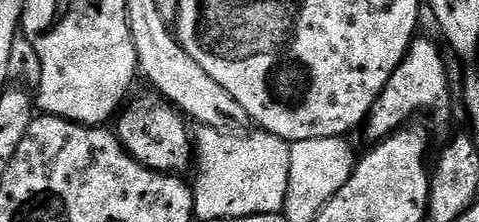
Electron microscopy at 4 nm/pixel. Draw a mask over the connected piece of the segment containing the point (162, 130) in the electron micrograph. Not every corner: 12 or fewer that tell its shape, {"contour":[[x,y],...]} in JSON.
{"contour":[[156,94],[130,99],[117,139],[145,168],[185,174],[186,119]]}

